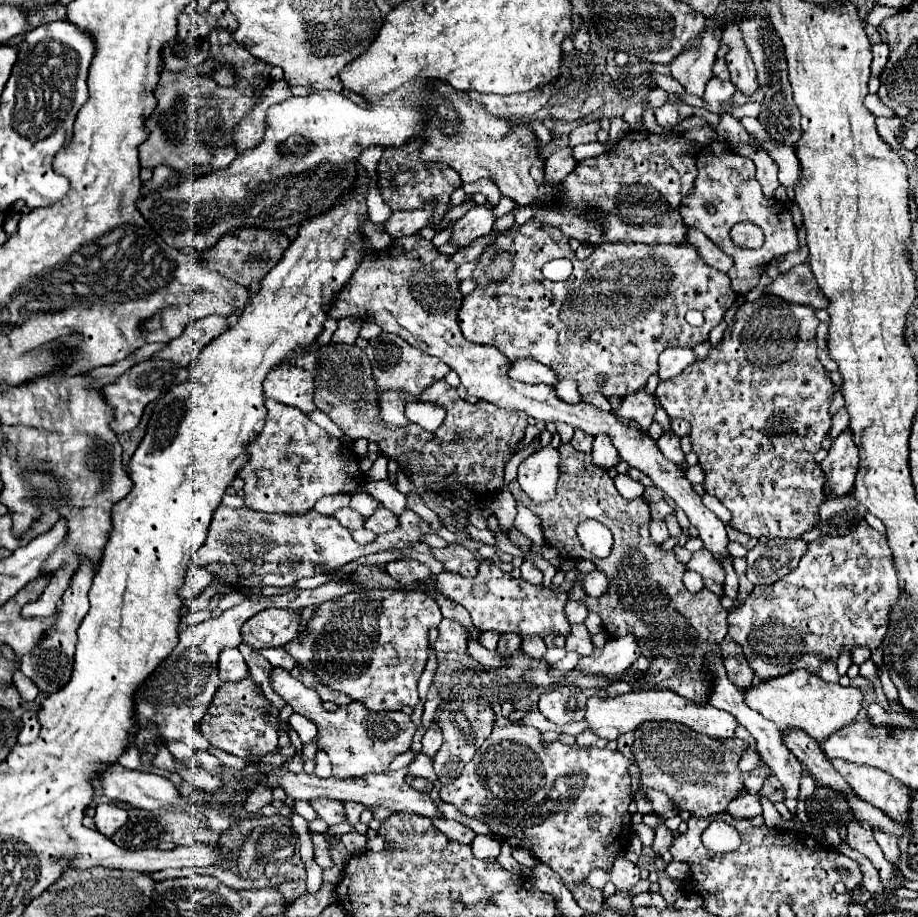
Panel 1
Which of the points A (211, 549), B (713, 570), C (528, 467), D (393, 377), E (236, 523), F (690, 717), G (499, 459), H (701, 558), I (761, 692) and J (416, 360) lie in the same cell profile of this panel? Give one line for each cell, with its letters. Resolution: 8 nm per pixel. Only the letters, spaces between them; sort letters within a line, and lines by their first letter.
A E
B H
C
D J
F
G
I

